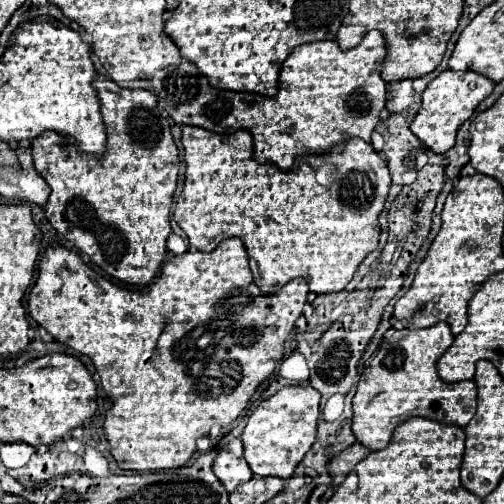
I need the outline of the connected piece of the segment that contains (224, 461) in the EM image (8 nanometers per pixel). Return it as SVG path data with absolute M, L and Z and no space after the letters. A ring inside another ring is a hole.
M231 440L225 448L219 450L219 456L213 462L213 472L227 492L233 492L239 484L251 480L253 472L243 458L241 440Z

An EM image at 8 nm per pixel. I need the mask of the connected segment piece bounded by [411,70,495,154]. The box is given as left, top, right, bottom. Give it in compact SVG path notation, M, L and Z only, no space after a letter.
M445 70L441 72L423 92L423 104L417 112L417 116L411 122L411 132L421 140L421 144L435 152L435 154L445 154L455 146L455 136L459 126L475 112L477 104L487 98L493 90L493 82L485 80L483 76L475 72L451 72Z

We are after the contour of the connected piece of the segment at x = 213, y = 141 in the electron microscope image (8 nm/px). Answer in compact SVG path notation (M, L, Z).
M185 126L183 128L183 148L185 148L187 170L185 170L185 186L183 186L183 192L177 198L175 212L173 212L175 222L187 234L189 244L195 246L197 250L203 250L203 252L213 252L227 238L233 238L233 236L241 238L243 244L245 244L249 260L257 262L257 264L251 264L251 272L253 272L253 280L259 286L261 294L273 294L293 278L305 278L307 284L309 284L309 290L315 292L315 294L341 292L349 284L349 280L353 278L353 274L357 272L357 268L365 260L365 256L377 248L377 242L379 242L379 220L377 218L379 218L379 214L385 206L385 198L387 198L387 192L389 192L389 186L391 186L391 178L389 178L385 158L379 152L375 152L375 148L369 142L359 140L359 138L347 138L343 144L331 148L325 154L299 155L292 169L286 172L275 168L273 164L271 166L269 164L257 164L253 160L253 138L245 130L223 136L223 134L215 134L215 132L209 132L205 128L199 128L199 126Z

